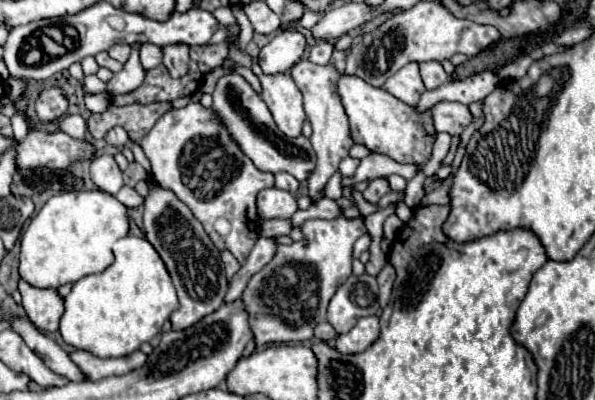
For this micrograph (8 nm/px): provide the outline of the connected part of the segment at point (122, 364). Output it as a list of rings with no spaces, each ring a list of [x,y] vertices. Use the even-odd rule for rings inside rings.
[[[74,351],[70,353],[70,359],[78,365],[82,375],[86,375],[86,381],[96,381],[102,377],[112,377],[112,375],[126,375],[142,363],[146,363],[148,355],[142,351],[134,351],[132,355],[126,357],[116,357],[116,359],[100,359],[88,351]]]

